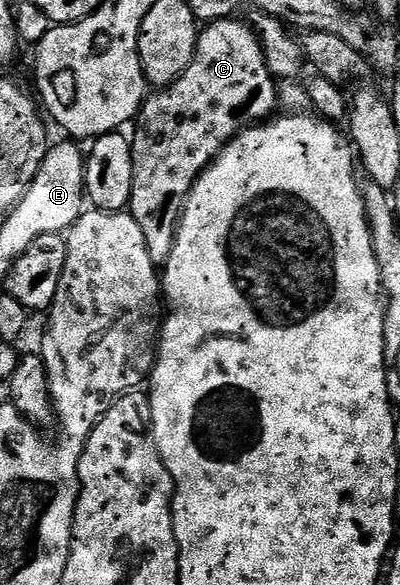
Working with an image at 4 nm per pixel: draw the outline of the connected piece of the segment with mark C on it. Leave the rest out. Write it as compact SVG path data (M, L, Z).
M234 18L206 24L200 30L189 69L181 73L176 83L156 90L137 116L139 136L134 136L132 146L133 183L129 213L141 225L147 248L156 261L166 261L170 257L184 206L199 176L240 131L270 120L276 114L276 76L269 69L259 36L246 22L239 22Z

